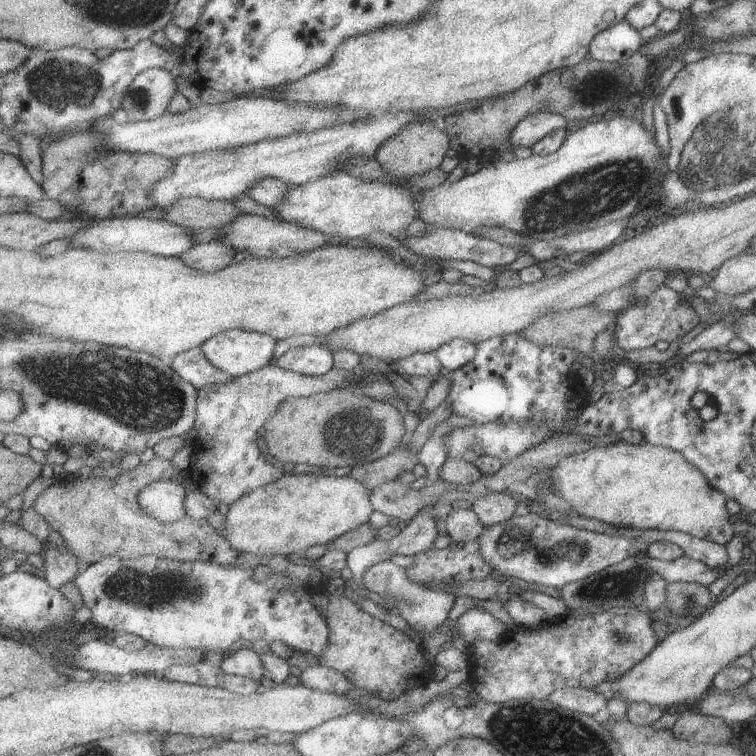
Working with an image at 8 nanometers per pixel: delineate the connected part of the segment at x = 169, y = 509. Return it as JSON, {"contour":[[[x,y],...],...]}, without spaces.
{"contour":[[[159,480],[152,482],[141,490],[139,502],[141,508],[163,522],[172,523],[183,520],[188,516],[188,509],[185,508],[185,500],[189,490],[177,480]]]}

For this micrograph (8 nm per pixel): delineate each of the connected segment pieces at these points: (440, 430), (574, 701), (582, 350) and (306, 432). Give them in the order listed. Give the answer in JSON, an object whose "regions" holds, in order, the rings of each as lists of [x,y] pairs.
{"regions":[[[[439,422],[430,432],[426,442],[423,444],[420,452],[416,454],[419,457],[419,464],[425,467],[426,478],[425,486],[433,486],[439,482],[439,468],[445,462],[445,446],[443,446],[443,436],[449,436],[453,427],[447,422]]],[[[560,688],[547,696],[546,701],[584,715],[593,715],[607,706],[607,694],[587,688]]],[[[585,305],[569,310],[561,310],[559,312],[549,312],[539,316],[535,322],[527,324],[525,328],[519,330],[519,334],[533,344],[539,346],[551,345],[557,347],[561,345],[568,345],[578,354],[590,357],[594,351],[591,347],[591,341],[596,334],[602,330],[609,328],[615,321],[616,314],[612,312],[599,312],[595,306]]],[[[351,388],[347,390],[339,389],[333,390],[333,392],[317,393],[312,394],[308,397],[297,397],[285,400],[279,406],[277,412],[273,412],[273,416],[269,418],[269,422],[263,426],[265,434],[265,439],[267,442],[267,456],[270,459],[276,461],[279,465],[289,464],[315,464],[315,466],[326,466],[327,469],[341,467],[341,466],[359,466],[361,464],[369,464],[370,462],[375,462],[376,460],[381,460],[382,456],[387,456],[390,452],[397,452],[397,449],[402,447],[402,444],[407,441],[409,437],[409,429],[405,428],[405,420],[401,416],[401,412],[397,411],[397,408],[393,408],[389,403],[382,403],[379,400],[375,400],[370,396],[363,393],[356,393]]]]}

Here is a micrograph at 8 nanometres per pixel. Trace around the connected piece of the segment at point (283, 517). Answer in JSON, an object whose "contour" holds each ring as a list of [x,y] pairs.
{"contour":[[[317,473],[286,474],[274,483],[253,490],[245,498],[225,509],[227,520],[225,520],[224,535],[235,550],[257,556],[287,557],[293,553],[302,554],[307,548],[313,548],[315,544],[327,545],[346,532],[367,524],[375,511],[371,494],[373,488],[370,485],[348,475],[337,477]]]}

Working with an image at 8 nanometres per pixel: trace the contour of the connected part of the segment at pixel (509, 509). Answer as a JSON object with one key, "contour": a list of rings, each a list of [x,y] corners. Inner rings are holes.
{"contour":[[[491,493],[473,501],[471,510],[484,528],[490,527],[511,518],[519,500],[520,498],[507,493]]]}

